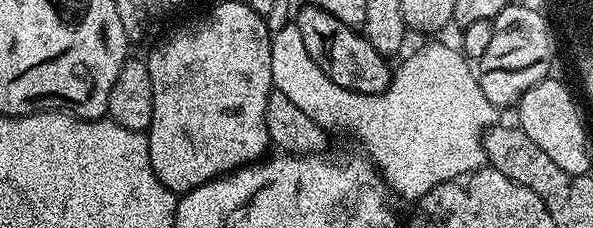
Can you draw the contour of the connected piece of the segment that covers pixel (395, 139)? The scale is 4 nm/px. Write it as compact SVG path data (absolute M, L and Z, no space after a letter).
M288 23L283 29L275 28L270 42L274 89L288 95L288 99L292 99L292 103L296 103L296 107L300 107L300 111L308 115L308 119L312 119L323 129L347 129L362 144L361 152L373 161L395 198L403 197L409 203L417 203L424 195L428 195L428 191L432 191L432 187L448 179L456 179L456 175L476 171L487 164L482 136L487 129L499 124L500 109L499 106L488 103L484 91L480 91L477 72L466 54L455 46L454 50L450 45L426 45L415 53L407 52L401 58L402 66L393 70L390 86L386 90L379 94L360 94L340 87L316 65L315 59L308 55L303 36L294 23Z

